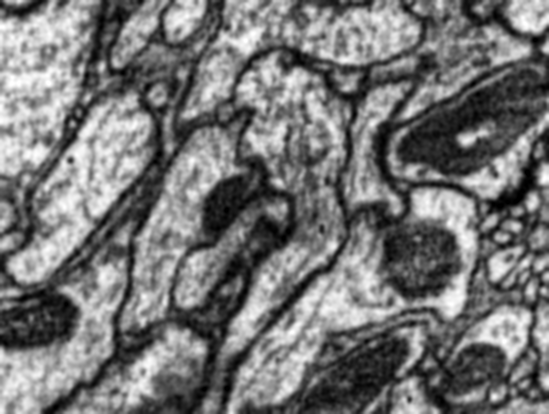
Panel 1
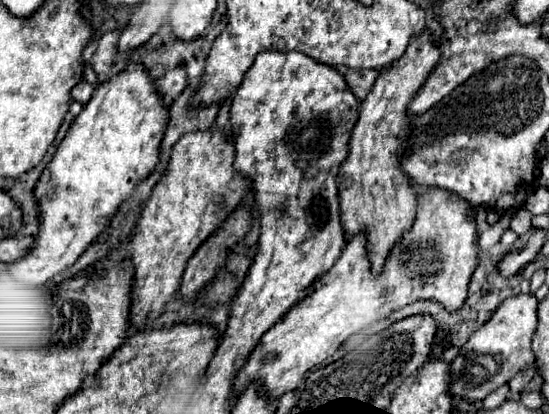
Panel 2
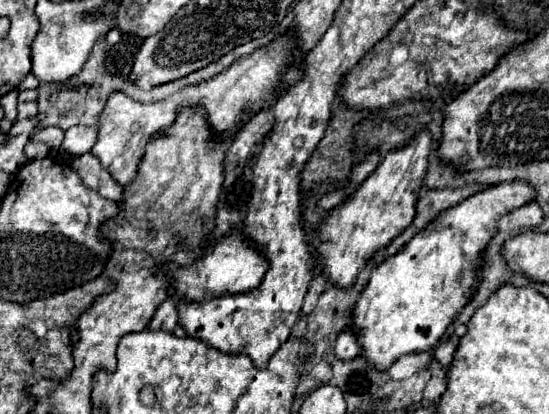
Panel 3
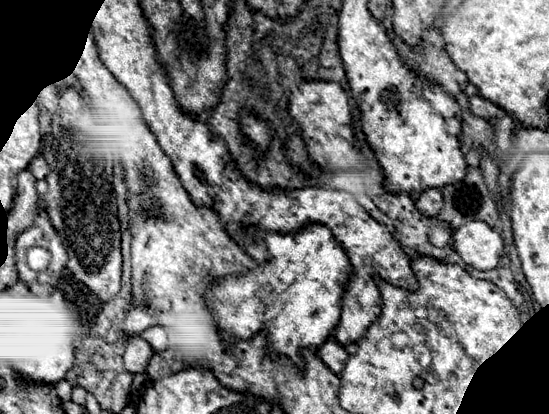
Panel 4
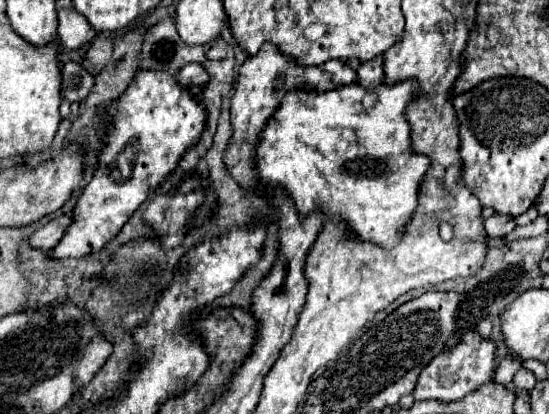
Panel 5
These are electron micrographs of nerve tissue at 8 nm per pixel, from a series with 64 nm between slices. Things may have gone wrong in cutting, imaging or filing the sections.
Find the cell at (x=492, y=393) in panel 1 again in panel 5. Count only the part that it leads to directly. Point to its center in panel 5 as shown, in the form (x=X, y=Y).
(x=512, y=364)

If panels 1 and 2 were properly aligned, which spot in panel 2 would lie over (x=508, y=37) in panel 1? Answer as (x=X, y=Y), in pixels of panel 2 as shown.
(x=505, y=27)

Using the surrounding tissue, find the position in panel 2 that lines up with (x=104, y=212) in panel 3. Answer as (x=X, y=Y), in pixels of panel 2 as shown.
(x=441, y=170)

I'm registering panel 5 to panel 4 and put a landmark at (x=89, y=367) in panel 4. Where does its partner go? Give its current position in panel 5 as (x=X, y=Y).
(x=510, y=274)

